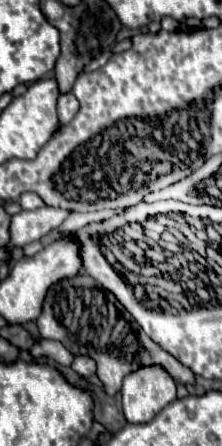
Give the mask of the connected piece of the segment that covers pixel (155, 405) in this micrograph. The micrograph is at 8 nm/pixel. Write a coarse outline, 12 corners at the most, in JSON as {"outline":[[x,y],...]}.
{"outline":[[162,367],[124,379],[126,421],[140,425],[176,399]]}

